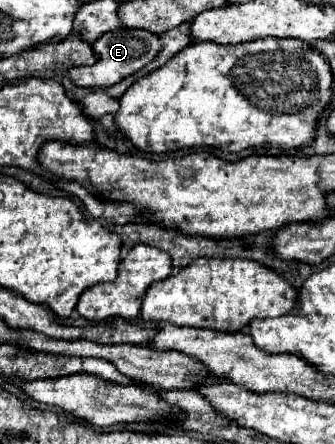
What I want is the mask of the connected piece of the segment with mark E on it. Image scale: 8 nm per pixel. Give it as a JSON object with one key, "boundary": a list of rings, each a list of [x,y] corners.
{"boundary":[[[116,28],[112,32],[102,34],[94,44],[94,56],[96,62],[92,66],[74,66],[68,68],[68,78],[82,88],[108,88],[116,82],[120,82],[122,78],[138,72],[140,68],[144,68],[148,62],[152,62],[158,52],[160,52],[160,40],[156,34],[146,32],[146,30],[132,30],[132,28]]]}

